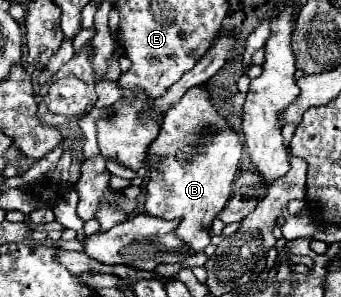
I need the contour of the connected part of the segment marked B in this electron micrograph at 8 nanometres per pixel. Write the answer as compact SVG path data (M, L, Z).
M197 85L177 101L177 105L171 105L163 113L163 123L161 123L161 133L159 137L149 145L147 153L147 167L151 171L151 177L147 181L147 201L145 201L145 213L147 215L157 215L165 219L177 219L183 217L183 221L177 227L177 235L191 245L197 253L203 251L211 243L209 227L213 219L221 213L225 203L231 197L231 187L233 179L237 173L237 165L241 161L243 153L243 139L229 129L227 121L219 115L215 105L211 103L211 95L207 85Z

